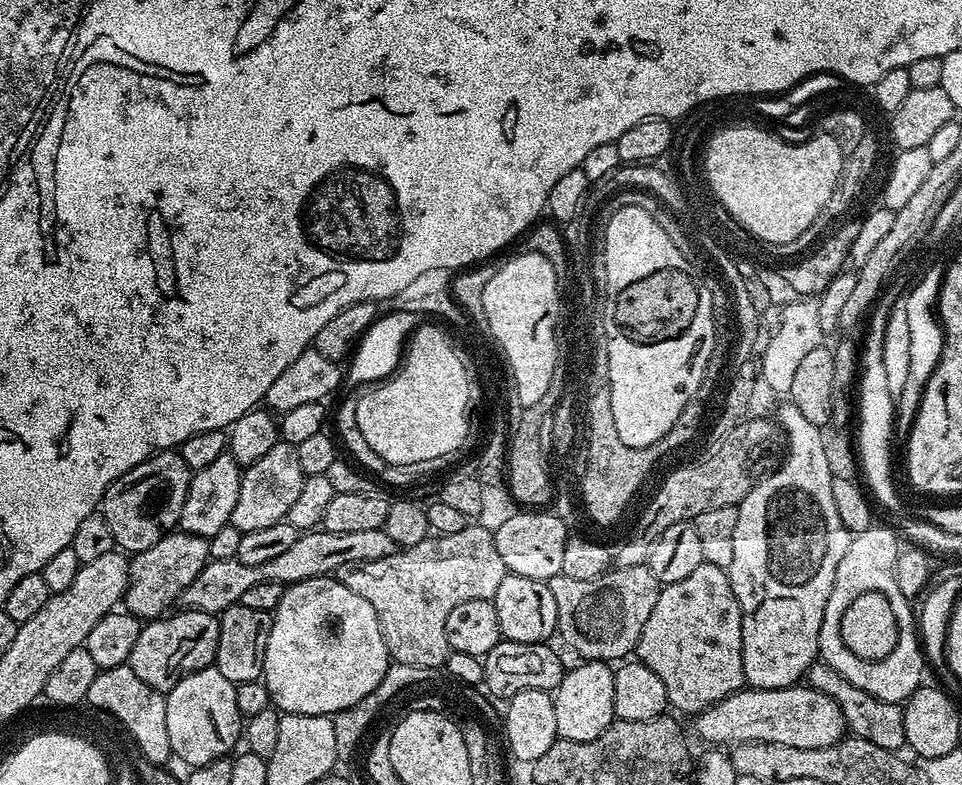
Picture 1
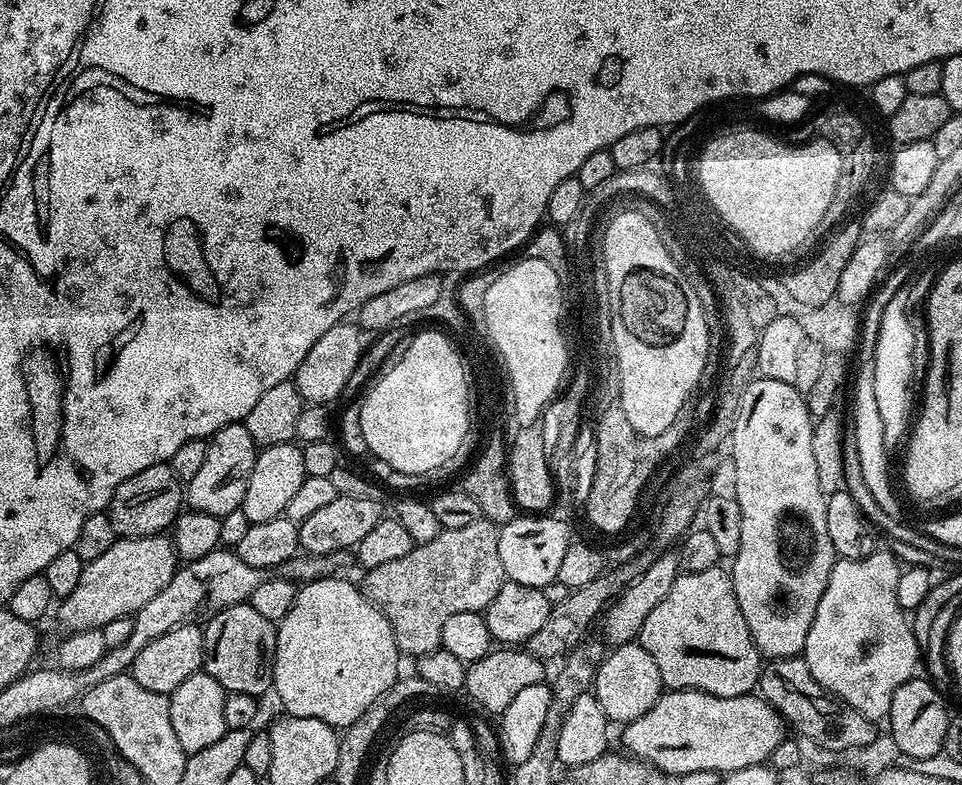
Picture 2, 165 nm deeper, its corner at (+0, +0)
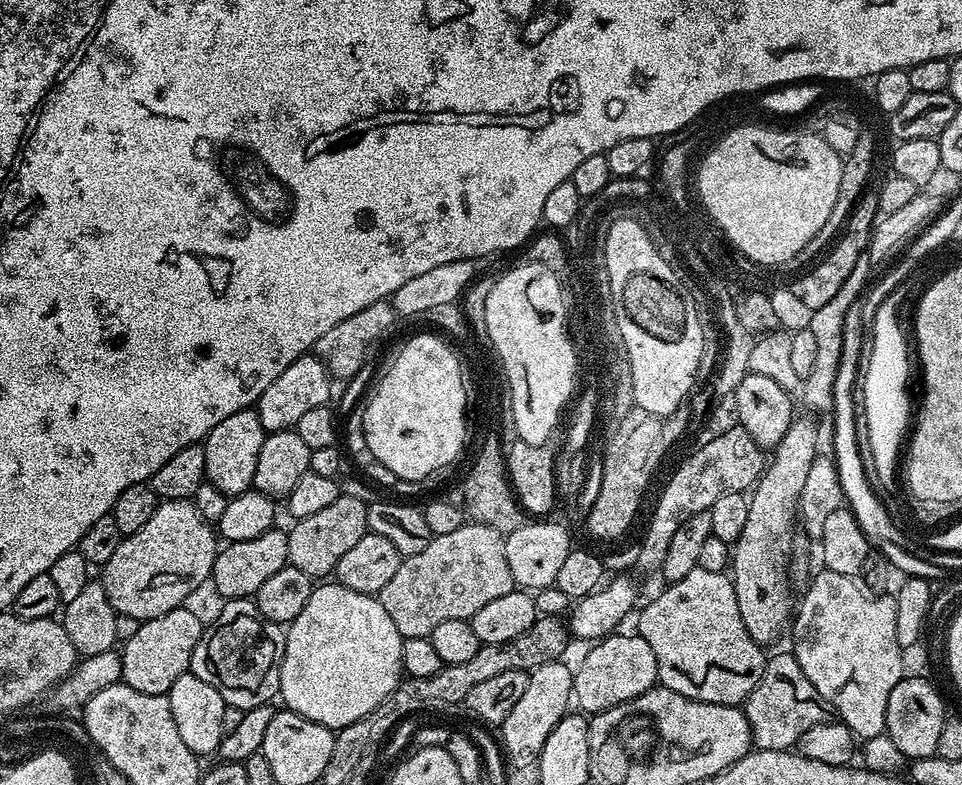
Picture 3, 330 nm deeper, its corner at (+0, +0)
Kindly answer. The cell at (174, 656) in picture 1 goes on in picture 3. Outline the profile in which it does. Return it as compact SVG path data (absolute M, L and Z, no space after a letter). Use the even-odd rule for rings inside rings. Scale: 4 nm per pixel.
M181 606L166 614L158 614L158 618L143 621L134 638L123 641L119 649L118 655L122 662L121 681L134 690L142 690L142 694L165 695L170 686L174 686L174 681L191 669L194 646L198 646L204 630L205 625L200 624L199 618L188 606Z

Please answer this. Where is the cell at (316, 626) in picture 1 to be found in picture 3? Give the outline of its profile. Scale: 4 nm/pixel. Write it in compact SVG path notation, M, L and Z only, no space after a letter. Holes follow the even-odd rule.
M324 582L321 584L324 584L321 588L320 585L313 587L306 606L302 606L302 614L298 614L298 618L294 618L291 624L287 625L278 696L281 701L284 699L283 707L287 711L296 712L302 718L310 718L310 722L318 722L327 728L339 730L350 726L350 722L358 722L358 718L366 718L366 714L370 714L370 710L374 710L379 704L383 704L388 699L389 694L400 684L404 676L402 646L405 639L398 634L398 626L394 626L394 622L390 622L390 614L386 614L386 610L380 605L376 596L358 594L358 590L350 590L346 586L335 582Z

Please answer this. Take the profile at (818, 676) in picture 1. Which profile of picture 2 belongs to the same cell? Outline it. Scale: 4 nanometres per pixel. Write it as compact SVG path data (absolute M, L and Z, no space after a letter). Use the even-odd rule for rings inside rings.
M800 656L781 660L768 660L760 669L759 695L768 705L784 717L785 725L792 728L797 737L805 736L826 750L847 750L868 746L874 742L878 728L858 710L827 692L810 674L810 666Z

